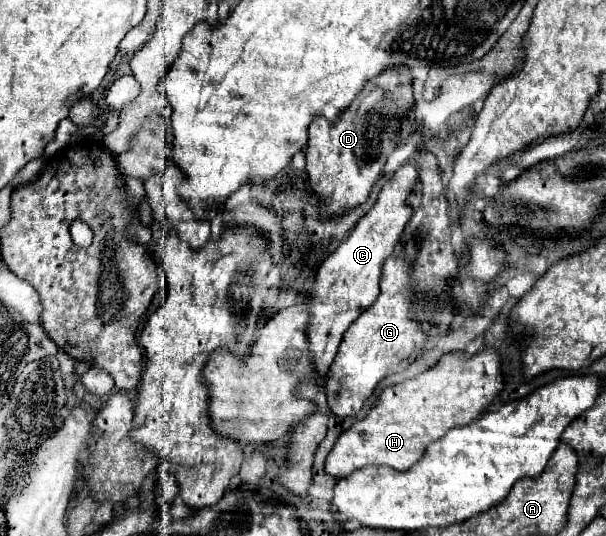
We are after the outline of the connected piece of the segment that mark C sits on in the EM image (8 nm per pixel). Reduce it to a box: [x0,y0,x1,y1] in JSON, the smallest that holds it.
[309,161,419,375]

